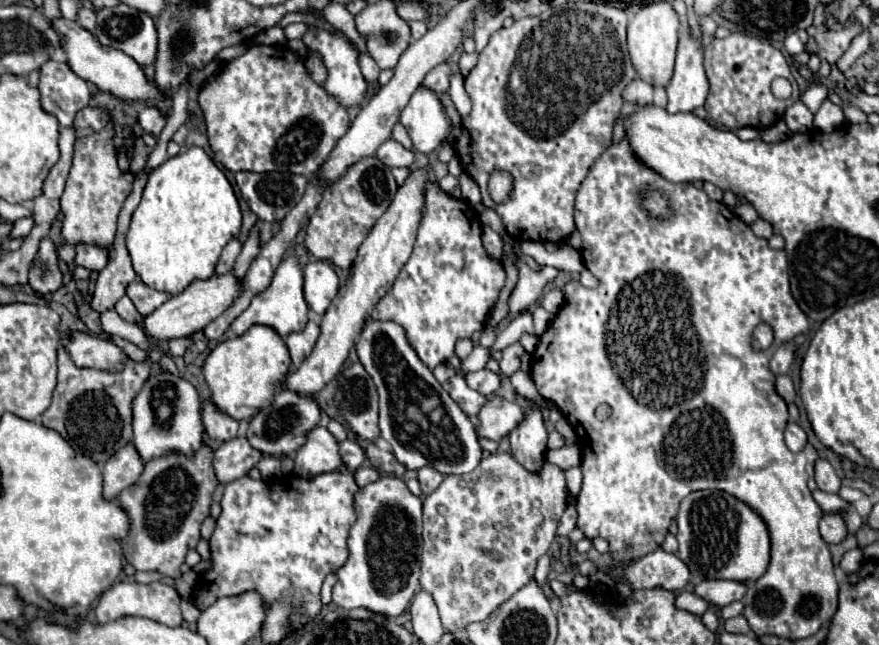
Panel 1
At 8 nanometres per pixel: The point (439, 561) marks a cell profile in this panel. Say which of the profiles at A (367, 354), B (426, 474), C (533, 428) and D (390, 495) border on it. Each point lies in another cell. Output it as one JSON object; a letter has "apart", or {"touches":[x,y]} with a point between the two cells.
{"A":{"touches":[466,472]},"B":{"touches":[436,488]},"C":{"touches":[522,464]},"D":{"touches":[422,542]}}

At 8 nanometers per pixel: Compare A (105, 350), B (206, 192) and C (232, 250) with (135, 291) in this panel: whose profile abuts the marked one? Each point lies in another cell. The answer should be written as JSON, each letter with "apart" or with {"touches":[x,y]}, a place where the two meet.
{"A":"apart","B":{"touches":[153,288]},"C":"apart"}

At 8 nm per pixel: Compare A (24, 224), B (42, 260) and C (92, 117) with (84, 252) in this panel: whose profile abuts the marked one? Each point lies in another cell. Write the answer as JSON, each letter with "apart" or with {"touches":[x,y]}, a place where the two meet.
{"A":"apart","B":"apart","C":{"touches":[95,244]}}

